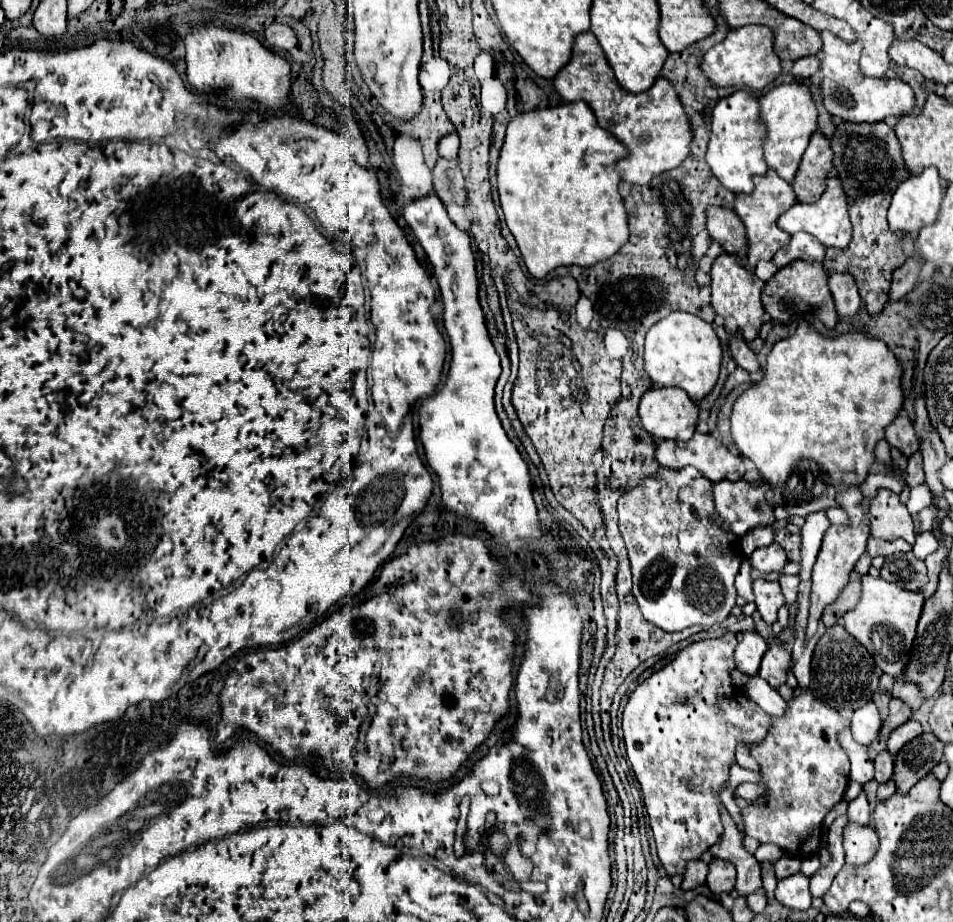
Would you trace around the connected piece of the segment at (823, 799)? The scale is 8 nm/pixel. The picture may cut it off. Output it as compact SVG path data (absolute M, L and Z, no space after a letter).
M795 689L795 697L787 703L787 713L779 719L773 717L773 727L767 739L751 749L751 755L761 765L761 781L767 785L767 791L763 793L761 805L741 811L749 837L755 837L761 843L775 843L785 853L795 857L805 857L817 851L821 823L825 815L843 799L849 783L849 757L837 739L839 733L849 727L849 719L841 717L835 709L817 701L809 689Z

